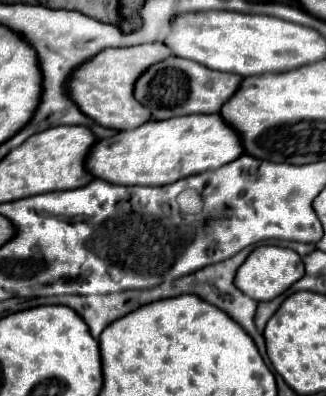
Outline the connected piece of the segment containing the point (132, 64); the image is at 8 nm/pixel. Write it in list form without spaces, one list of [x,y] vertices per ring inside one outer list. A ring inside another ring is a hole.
[[[139,44],[133,48],[107,48],[99,52],[91,62],[85,62],[81,70],[75,70],[69,82],[69,94],[79,104],[83,114],[93,118],[97,124],[115,130],[131,130],[151,120],[149,110],[135,100],[135,82],[149,66],[175,56],[165,44]]]

